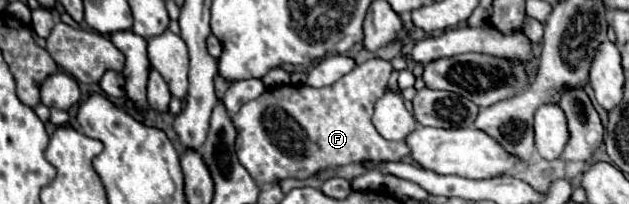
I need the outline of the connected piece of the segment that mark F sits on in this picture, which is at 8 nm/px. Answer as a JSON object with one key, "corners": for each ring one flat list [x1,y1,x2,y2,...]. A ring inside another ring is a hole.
{"corners":[[367,60,355,66,353,72,343,76,331,86,325,88,311,88,311,86,275,86,265,90,259,98,243,104,231,118,237,128,237,142,235,152,239,162,247,168,251,178,257,186,275,184,283,178,299,178,307,180,309,176,317,174,325,168,337,168,345,164,365,164,365,162,399,162,401,158,409,156,409,148,405,142,391,142,385,140,373,126,373,104,385,92,391,76,391,64,385,60]]}

